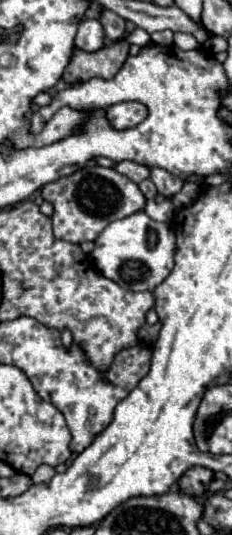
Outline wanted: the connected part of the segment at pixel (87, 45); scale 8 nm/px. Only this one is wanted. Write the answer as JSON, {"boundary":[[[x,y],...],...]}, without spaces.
{"boundary":[[[86,19],[78,25],[78,33],[74,39],[76,49],[82,51],[98,51],[104,47],[104,29],[98,19]]]}

